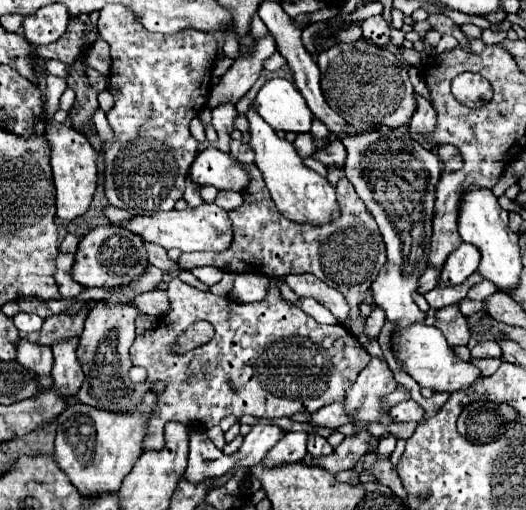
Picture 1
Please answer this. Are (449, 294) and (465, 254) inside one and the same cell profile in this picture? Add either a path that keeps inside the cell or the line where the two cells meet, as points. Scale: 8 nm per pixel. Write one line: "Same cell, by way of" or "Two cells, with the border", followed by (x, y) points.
Two cells, with the border (444, 285), (456, 286), (457, 284), (462, 284), (465, 280), (467, 280), (467, 278), (470, 278), (476, 271), (478, 271)

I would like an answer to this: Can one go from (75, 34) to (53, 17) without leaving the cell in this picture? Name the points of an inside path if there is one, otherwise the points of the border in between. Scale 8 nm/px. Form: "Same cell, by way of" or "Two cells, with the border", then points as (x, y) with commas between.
Two cells, with the border (36, 47), (52, 44), (59, 40), (65, 33), (70, 20)

